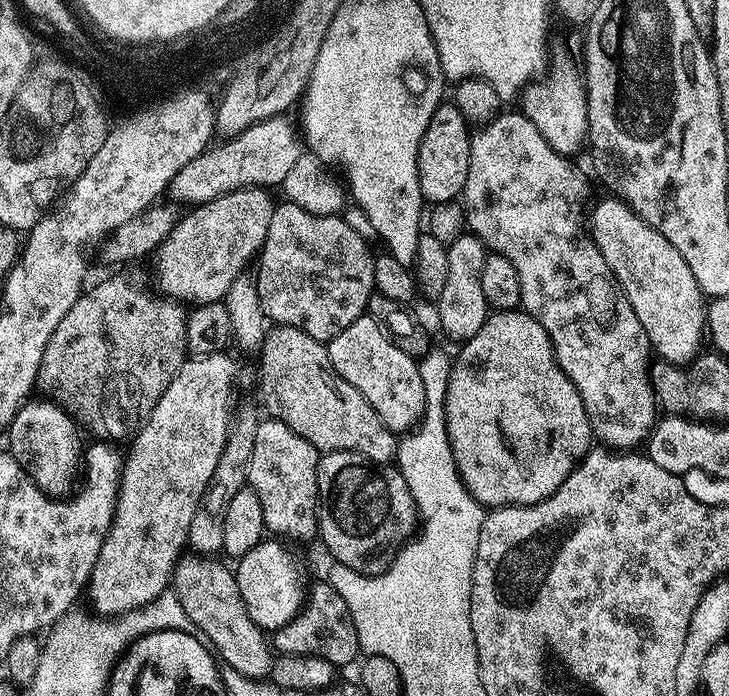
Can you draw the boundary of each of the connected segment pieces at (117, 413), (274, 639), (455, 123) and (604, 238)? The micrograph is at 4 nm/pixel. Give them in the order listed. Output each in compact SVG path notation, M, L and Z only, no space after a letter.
M124 270L117 272L120 272L117 276L98 281L92 290L81 292L74 306L66 310L66 318L58 322L58 330L54 330L50 342L46 342L38 377L39 391L44 391L41 393L47 399L60 405L77 423L84 422L83 427L96 435L93 437L108 442L135 437L189 355L189 309L159 291L151 292L138 277L127 276Z
M327 582L311 585L300 613L286 626L271 633L270 643L280 656L313 656L326 662L343 666L361 655L358 630L354 630L354 618L342 602L342 594Z
M442 102L422 134L422 146L418 150L418 182L429 205L456 200L466 186L466 170L470 170L470 124L455 103Z
M607 198L600 200L592 208L592 217L587 217L586 228L592 241L598 246L602 258L606 258L606 266L610 266L612 279L624 291L624 296L630 302L634 314L638 314L638 322L642 322L642 330L646 330L646 338L651 351L656 352L665 364L685 365L695 360L706 340L706 297L704 291L694 282L694 274L690 266L666 242L666 238L654 226L650 226L644 219L622 200Z

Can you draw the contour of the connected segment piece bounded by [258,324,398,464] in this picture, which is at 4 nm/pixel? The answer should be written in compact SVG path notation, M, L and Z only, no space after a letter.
M281 324L265 335L258 355L260 400L271 419L286 422L294 434L306 438L322 454L357 452L379 464L387 464L395 457L397 433L391 432L378 418L374 406L334 370L327 347L321 341Z

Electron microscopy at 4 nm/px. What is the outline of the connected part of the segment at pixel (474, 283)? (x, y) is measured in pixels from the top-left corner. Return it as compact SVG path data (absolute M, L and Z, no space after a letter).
M471 234L460 236L453 244L448 245L450 271L446 277L446 286L442 294L435 297L434 304L441 330L450 339L456 340L455 342L474 338L474 334L482 330L486 318L490 315L486 294L482 294L482 262L486 262L488 253L484 243Z

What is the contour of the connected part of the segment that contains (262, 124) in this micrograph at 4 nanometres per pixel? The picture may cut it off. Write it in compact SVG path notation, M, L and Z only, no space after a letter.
M283 114L259 121L228 138L225 144L217 143L198 154L198 158L186 162L186 166L174 174L170 185L171 199L181 206L195 206L239 188L283 185L286 174L302 154L302 132L292 125L290 117Z

